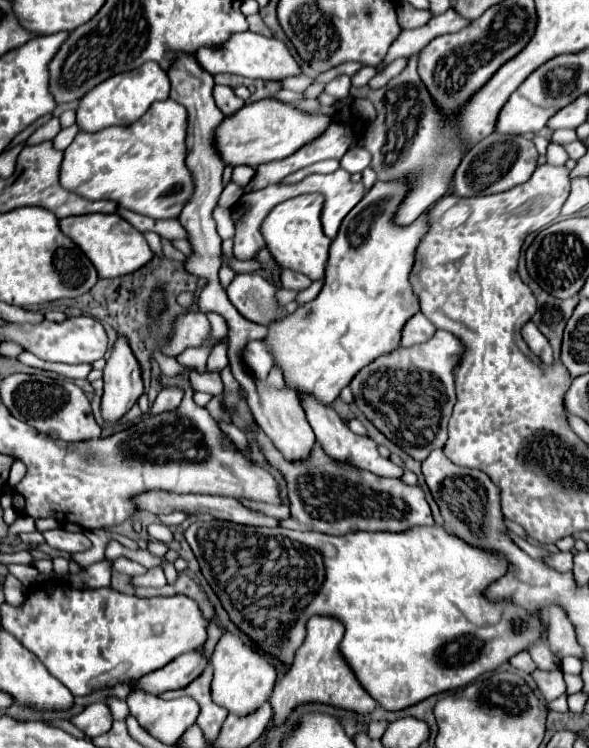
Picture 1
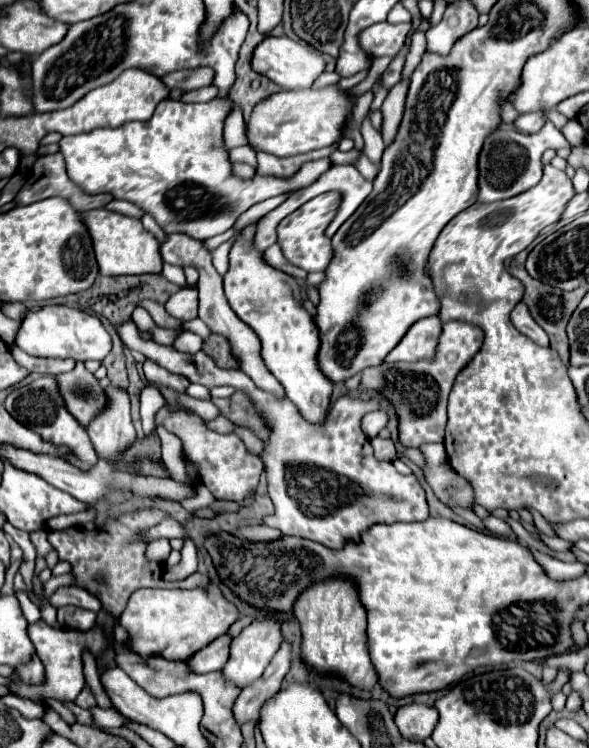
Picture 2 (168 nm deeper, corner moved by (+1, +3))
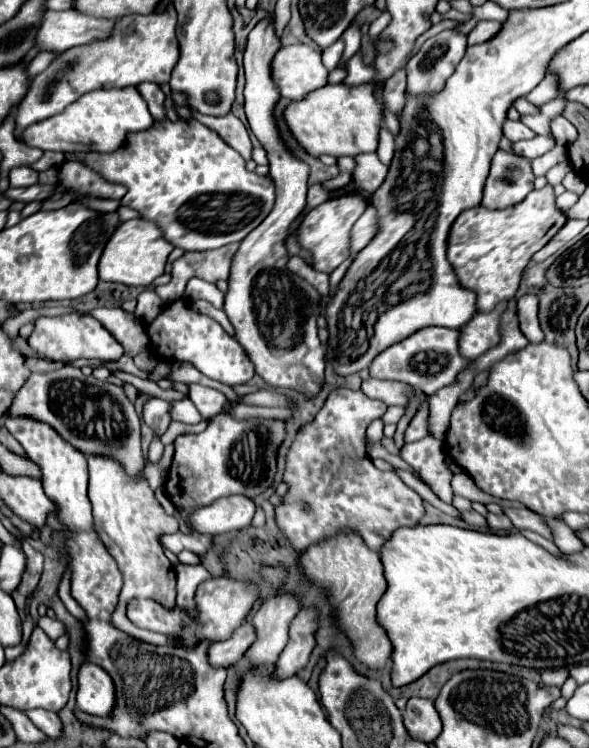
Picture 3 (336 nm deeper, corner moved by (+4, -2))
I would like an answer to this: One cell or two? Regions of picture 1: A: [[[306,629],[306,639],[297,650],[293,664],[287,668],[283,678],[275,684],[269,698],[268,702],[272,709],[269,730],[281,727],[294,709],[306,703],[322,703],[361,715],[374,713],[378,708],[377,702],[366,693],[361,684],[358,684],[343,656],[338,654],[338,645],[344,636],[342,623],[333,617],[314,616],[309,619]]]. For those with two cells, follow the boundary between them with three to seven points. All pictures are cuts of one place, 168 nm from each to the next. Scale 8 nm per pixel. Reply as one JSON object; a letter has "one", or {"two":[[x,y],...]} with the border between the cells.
{"A":"one"}

